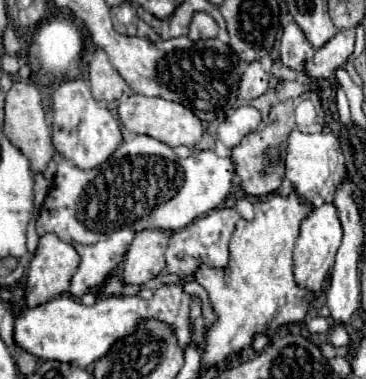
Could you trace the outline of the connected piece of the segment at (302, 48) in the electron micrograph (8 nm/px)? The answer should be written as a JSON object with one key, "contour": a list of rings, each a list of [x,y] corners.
{"contour":[[[289,22],[283,28],[283,36],[281,36],[281,44],[279,44],[281,62],[293,70],[301,70],[303,62],[309,60],[313,54],[315,54],[315,48],[303,36],[303,30],[295,22]]]}

